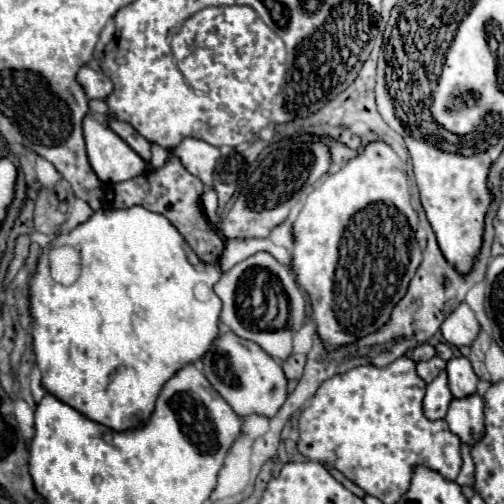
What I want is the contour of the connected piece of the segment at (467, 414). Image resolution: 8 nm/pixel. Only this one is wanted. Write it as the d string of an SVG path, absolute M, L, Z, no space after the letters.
M478 394L464 400L452 400L450 410L444 418L466 446L474 446L484 436L484 402Z

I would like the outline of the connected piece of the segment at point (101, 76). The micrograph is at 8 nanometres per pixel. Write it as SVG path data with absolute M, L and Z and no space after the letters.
M84 66L78 72L78 80L84 86L86 96L90 100L106 100L112 94L112 88L114 88L112 80L104 72L96 72L96 70L88 68L88 66Z

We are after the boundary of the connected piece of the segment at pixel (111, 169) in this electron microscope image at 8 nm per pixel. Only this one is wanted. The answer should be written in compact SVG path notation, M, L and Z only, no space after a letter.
M86 116L84 138L90 166L104 184L114 184L146 172L148 164L106 124L100 124Z

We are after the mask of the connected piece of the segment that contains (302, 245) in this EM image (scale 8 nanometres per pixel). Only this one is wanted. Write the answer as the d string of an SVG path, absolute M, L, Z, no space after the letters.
M372 142L358 154L358 158L342 166L340 172L330 175L326 172L326 180L308 194L306 204L294 222L292 260L288 268L298 286L310 296L312 320L322 346L328 352L350 346L388 324L394 306L404 298L408 284L422 262L422 252L418 244L414 244L416 240L410 222L392 220L392 206L406 218L416 218L416 212L410 206L408 178L402 170L402 160L386 142Z

